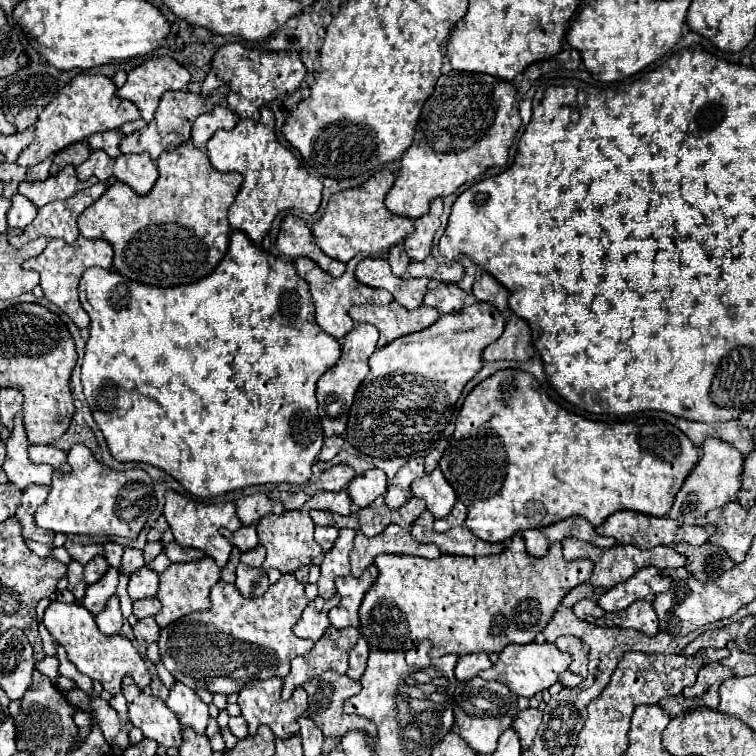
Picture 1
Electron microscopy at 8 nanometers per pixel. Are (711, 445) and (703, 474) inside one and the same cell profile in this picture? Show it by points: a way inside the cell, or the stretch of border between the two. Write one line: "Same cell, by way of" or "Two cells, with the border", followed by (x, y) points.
Same cell, by way of (708, 460)

